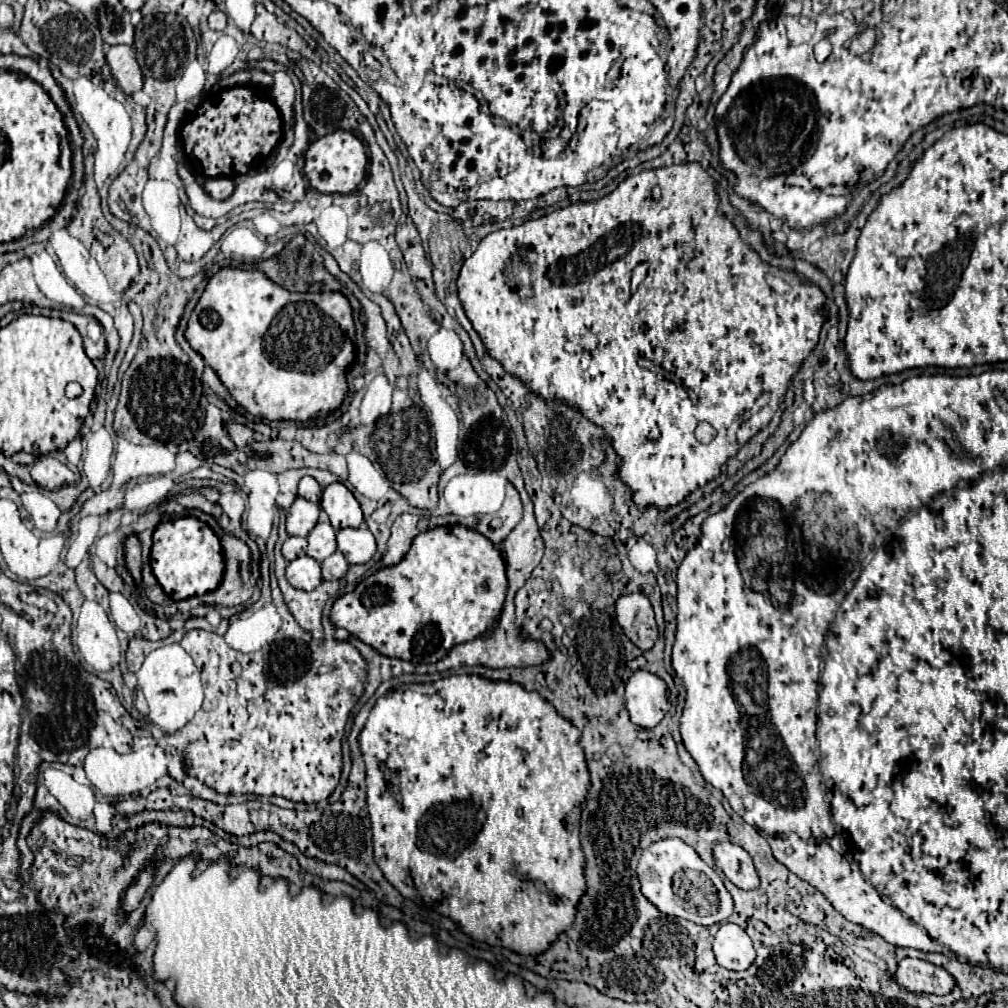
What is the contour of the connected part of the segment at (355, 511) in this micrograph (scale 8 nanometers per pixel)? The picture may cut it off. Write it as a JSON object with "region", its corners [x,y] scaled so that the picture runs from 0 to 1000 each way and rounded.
{"region":[[[328,479],[320,485],[318,505],[324,509],[332,527],[342,523],[356,523],[360,519],[358,503],[340,479]]]}

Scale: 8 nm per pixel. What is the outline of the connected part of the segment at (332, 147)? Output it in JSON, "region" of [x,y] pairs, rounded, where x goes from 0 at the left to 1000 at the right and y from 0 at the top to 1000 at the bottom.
{"region":[[[330,130],[311,140],[303,152],[303,176],[307,184],[318,191],[348,191],[362,178],[364,152],[362,144],[346,130]]]}

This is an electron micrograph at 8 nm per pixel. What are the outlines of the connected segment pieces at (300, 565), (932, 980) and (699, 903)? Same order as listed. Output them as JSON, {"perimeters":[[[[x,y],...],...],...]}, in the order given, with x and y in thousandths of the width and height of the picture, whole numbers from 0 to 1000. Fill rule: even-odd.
{"perimeters":[[[[305,551],[295,553],[293,557],[289,557],[285,561],[283,572],[285,572],[287,580],[291,580],[293,584],[301,584],[301,586],[311,586],[320,576],[316,559]]],[[[896,951],[884,971],[902,985],[939,987],[945,981],[945,969],[930,957],[912,951]]],[[[656,832],[646,836],[634,852],[632,870],[640,892],[664,910],[676,910],[703,920],[721,912],[727,906],[727,892],[721,886],[713,868],[701,856],[697,856],[693,848],[676,832]]]]}

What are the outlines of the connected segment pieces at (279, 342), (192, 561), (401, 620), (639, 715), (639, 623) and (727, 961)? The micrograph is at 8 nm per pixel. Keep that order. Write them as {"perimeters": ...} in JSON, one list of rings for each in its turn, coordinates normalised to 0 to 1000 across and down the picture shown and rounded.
{"perimeters":[[[[221,265],[219,269],[215,269],[199,297],[195,299],[188,320],[186,320],[186,328],[184,328],[184,336],[186,340],[191,344],[191,348],[195,348],[203,360],[217,372],[219,380],[225,384],[225,388],[229,390],[229,394],[243,404],[247,410],[265,416],[265,418],[305,418],[311,416],[314,412],[326,412],[328,408],[332,408],[344,390],[344,364],[350,358],[350,336],[352,336],[352,324],[350,324],[350,313],[348,313],[348,303],[344,299],[344,295],[340,295],[338,291],[303,291],[303,293],[295,293],[295,291],[287,291],[281,285],[275,285],[269,277],[263,277],[263,273],[259,269],[243,269],[243,267],[231,267],[231,265]]],[[[180,513],[174,517],[160,519],[154,525],[150,543],[150,563],[162,586],[170,594],[188,594],[215,584],[223,559],[217,535],[215,531],[211,531],[209,523],[193,513]]],[[[459,521],[432,523],[414,531],[396,561],[370,568],[348,588],[336,592],[330,598],[326,614],[332,622],[344,624],[350,632],[358,634],[382,652],[396,652],[408,658],[432,658],[439,654],[449,640],[471,634],[495,614],[501,596],[501,582],[501,557],[485,535]]],[[[630,666],[620,682],[620,701],[636,723],[648,723],[664,705],[662,680],[644,666]]],[[[638,588],[616,590],[610,602],[612,618],[616,620],[624,636],[632,640],[636,646],[646,644],[654,632],[654,626],[642,590]]],[[[717,916],[707,932],[711,955],[725,963],[739,963],[749,953],[749,941],[743,928],[727,916]]]]}

